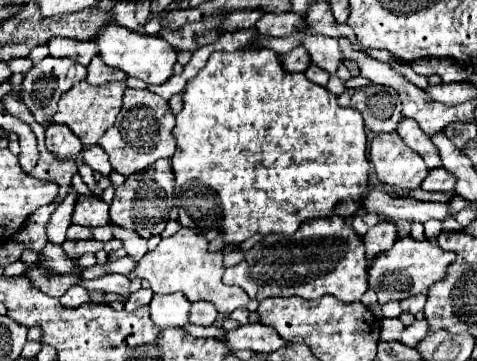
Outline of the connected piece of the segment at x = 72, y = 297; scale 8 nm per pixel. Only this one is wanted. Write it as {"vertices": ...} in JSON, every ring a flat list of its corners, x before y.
{"vertices":[[72,286,72,288,68,288,66,294,60,298,60,304,64,304,64,306,80,306,80,304,84,304,84,302,88,302,88,300,90,300,90,296,88,296,88,292,86,292,84,288]]}

